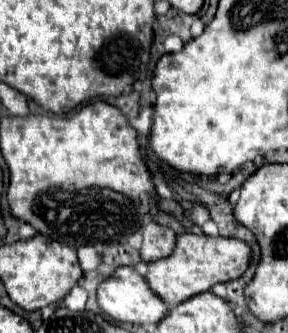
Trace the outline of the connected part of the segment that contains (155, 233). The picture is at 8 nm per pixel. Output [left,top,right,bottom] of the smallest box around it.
[140,222,176,262]

